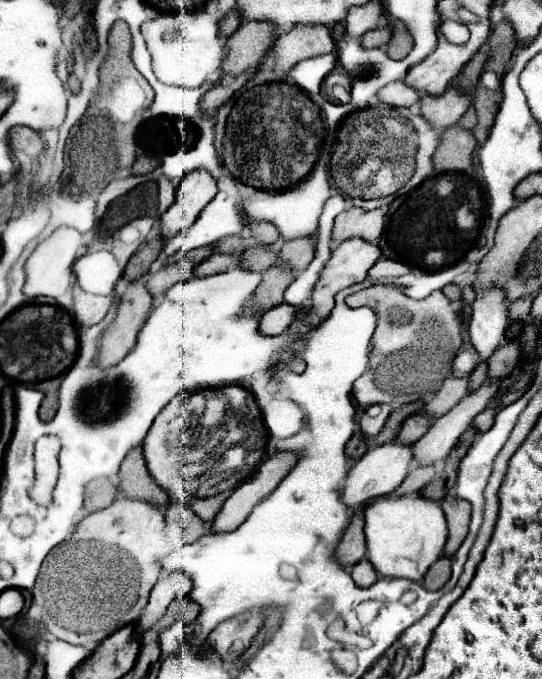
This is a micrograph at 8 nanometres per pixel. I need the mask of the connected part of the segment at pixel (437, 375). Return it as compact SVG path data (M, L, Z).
M369 287L345 299L349 307L371 307L377 315L377 329L371 339L369 367L353 383L353 397L361 407L375 403L409 403L435 393L443 379L451 375L451 363L461 347L461 321L453 303L435 291L415 301L405 297L397 287Z

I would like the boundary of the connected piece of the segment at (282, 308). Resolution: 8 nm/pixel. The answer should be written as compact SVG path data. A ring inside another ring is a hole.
M277 305L261 315L257 329L261 335L277 335L289 327L291 319L293 319L293 307L291 305Z

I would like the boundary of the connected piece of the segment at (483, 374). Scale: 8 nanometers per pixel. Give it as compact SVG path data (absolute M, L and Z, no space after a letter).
M479 363L475 371L469 375L469 391L479 389L487 381L487 363Z

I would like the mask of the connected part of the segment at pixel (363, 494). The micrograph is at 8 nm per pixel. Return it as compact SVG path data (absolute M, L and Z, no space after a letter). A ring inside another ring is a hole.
M385 443L381 447L369 449L347 473L347 481L345 481L345 489L343 489L343 503L349 509L355 509L355 507L365 505L373 497L389 495L405 479L409 463L411 463L411 447L407 447L407 445Z

